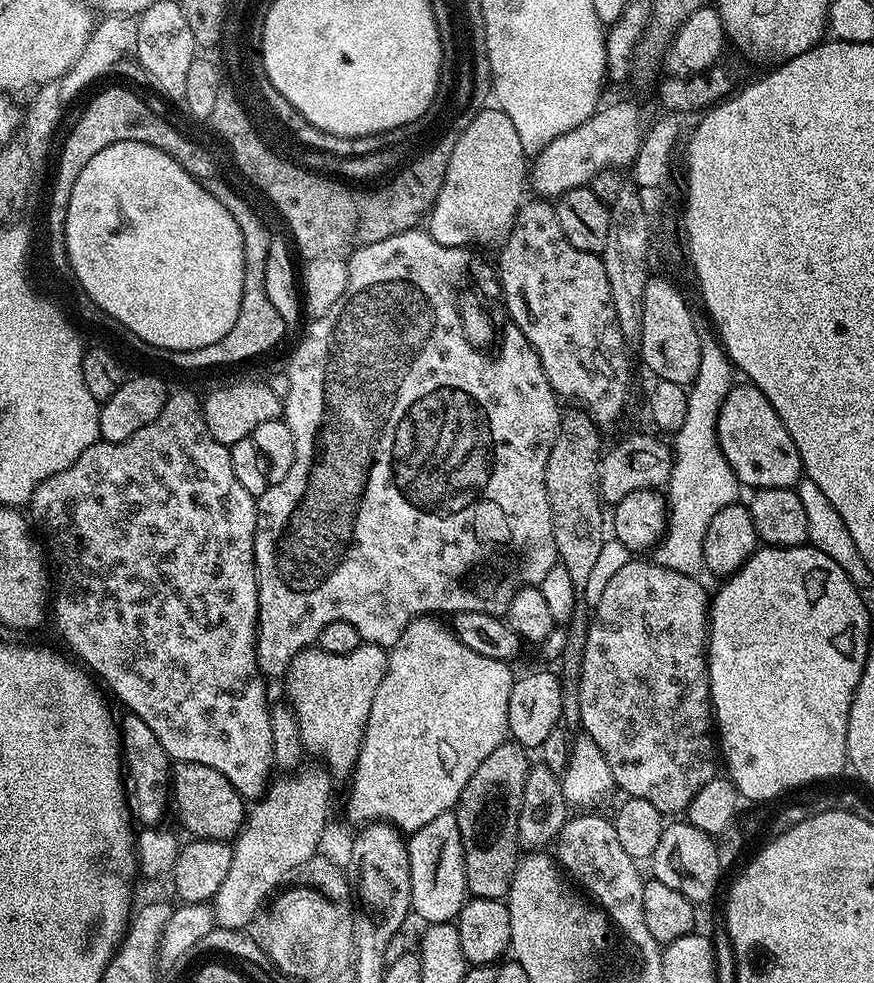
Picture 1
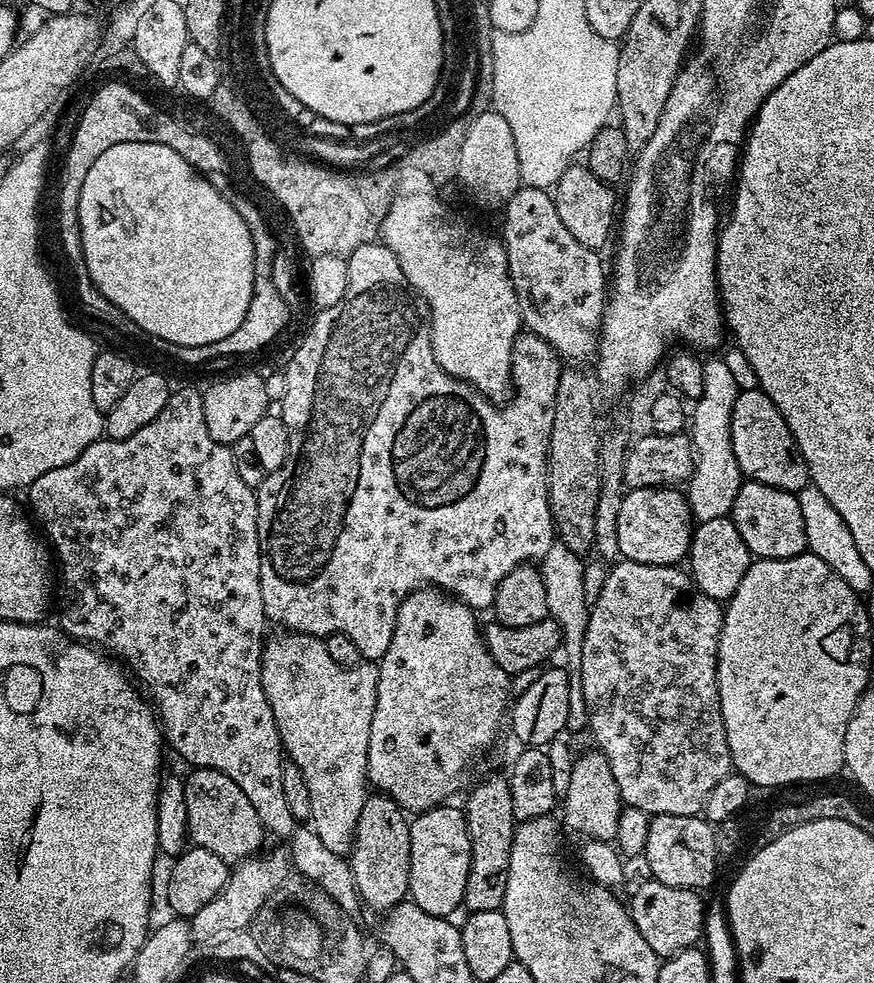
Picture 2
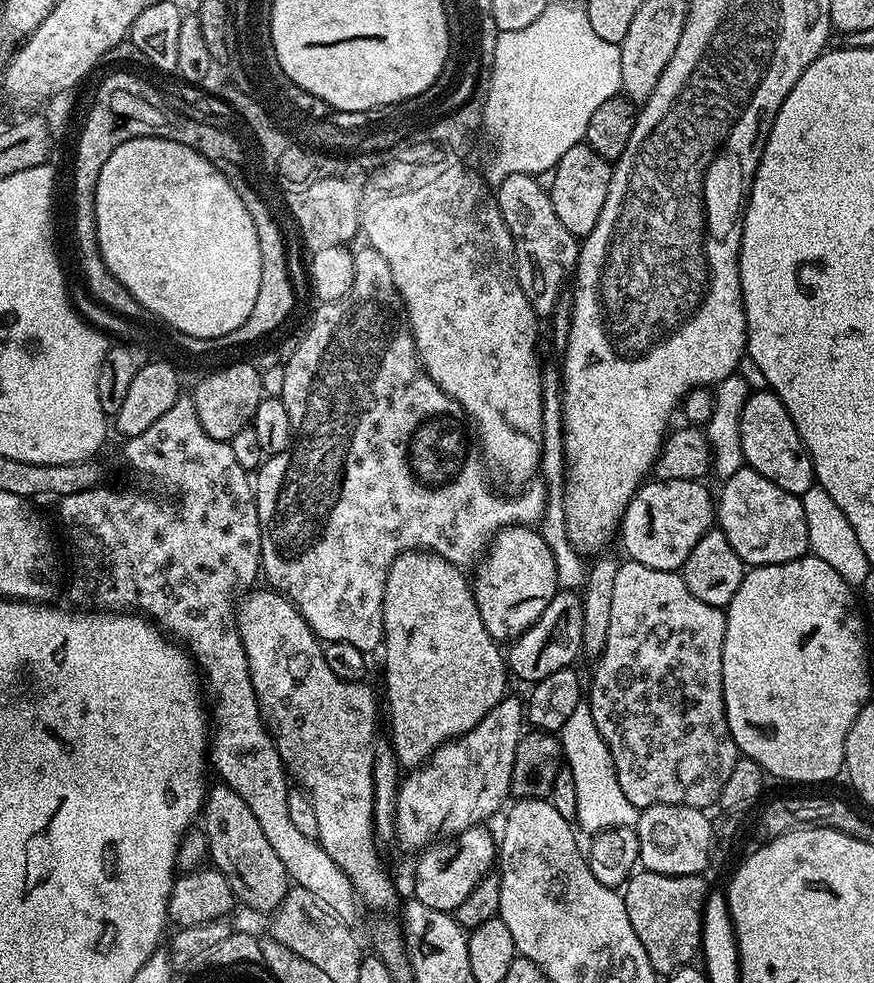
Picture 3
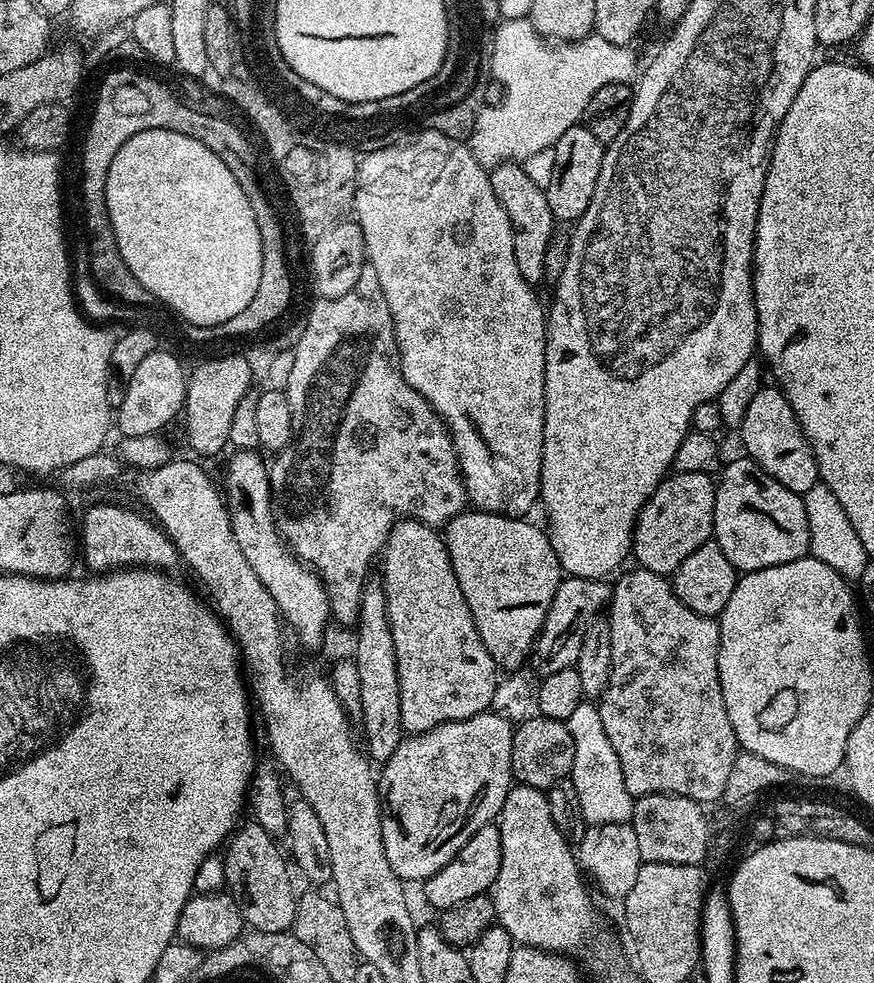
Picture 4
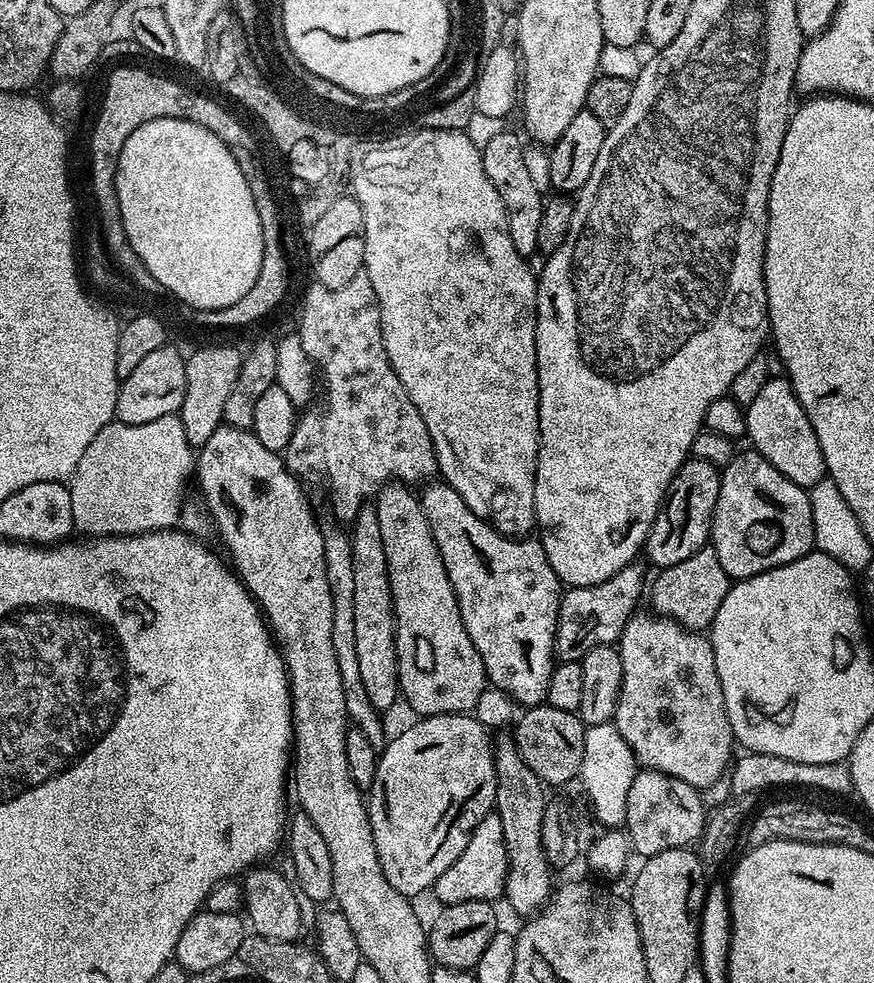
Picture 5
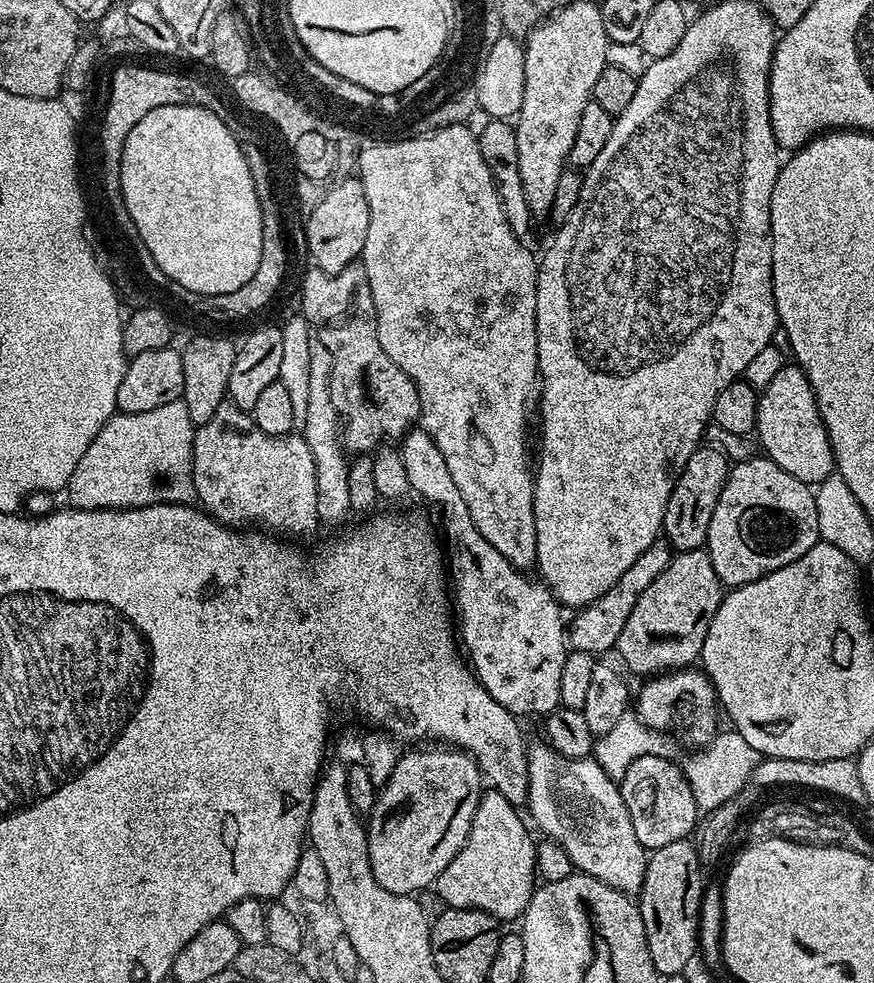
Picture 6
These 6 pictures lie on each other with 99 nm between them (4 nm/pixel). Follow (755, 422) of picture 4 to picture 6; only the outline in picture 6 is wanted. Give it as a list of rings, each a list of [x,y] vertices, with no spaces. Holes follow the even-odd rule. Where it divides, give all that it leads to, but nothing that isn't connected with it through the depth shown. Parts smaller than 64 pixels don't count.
[[[785,363],[784,368],[778,370],[778,374],[774,374],[770,386],[766,386],[759,393],[754,436],[758,444],[758,439],[760,439],[760,444],[764,447],[761,448],[763,455],[778,466],[782,466],[782,470],[794,474],[794,478],[798,478],[803,484],[815,486],[821,484],[827,476],[833,475],[836,466],[836,455],[832,452],[828,431],[820,417],[816,395],[806,378],[806,374],[795,363]]]

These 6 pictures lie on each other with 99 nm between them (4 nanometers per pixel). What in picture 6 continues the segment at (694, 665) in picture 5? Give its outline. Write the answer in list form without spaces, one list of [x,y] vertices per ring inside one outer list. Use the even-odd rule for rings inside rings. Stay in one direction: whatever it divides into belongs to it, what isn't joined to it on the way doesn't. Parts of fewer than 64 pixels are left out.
[[[689,666],[674,672],[665,672],[659,676],[645,679],[640,688],[640,697],[635,697],[634,708],[640,720],[652,728],[672,730],[676,724],[676,715],[680,712],[684,700],[688,700],[688,736],[693,745],[707,746],[717,735],[716,712],[718,716],[718,701],[716,691],[708,676],[703,670]],[[696,671],[696,672],[695,672]]]

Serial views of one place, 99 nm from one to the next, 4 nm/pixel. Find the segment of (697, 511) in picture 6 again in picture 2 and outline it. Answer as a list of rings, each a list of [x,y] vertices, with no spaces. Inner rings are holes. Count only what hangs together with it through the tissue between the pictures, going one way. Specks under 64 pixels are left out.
[[[675,487],[625,491],[617,522],[618,550],[623,559],[642,562],[646,566],[679,565],[688,555],[693,531],[692,508],[683,491]]]

